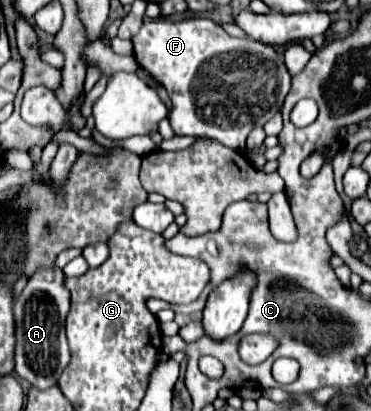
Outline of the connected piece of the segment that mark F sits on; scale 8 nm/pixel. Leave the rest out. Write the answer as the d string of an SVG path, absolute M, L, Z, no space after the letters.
M210 18L148 20L132 44L138 64L166 88L172 100L170 124L176 136L206 136L244 150L250 130L264 126L282 108L290 90L290 74L272 46L232 38Z

